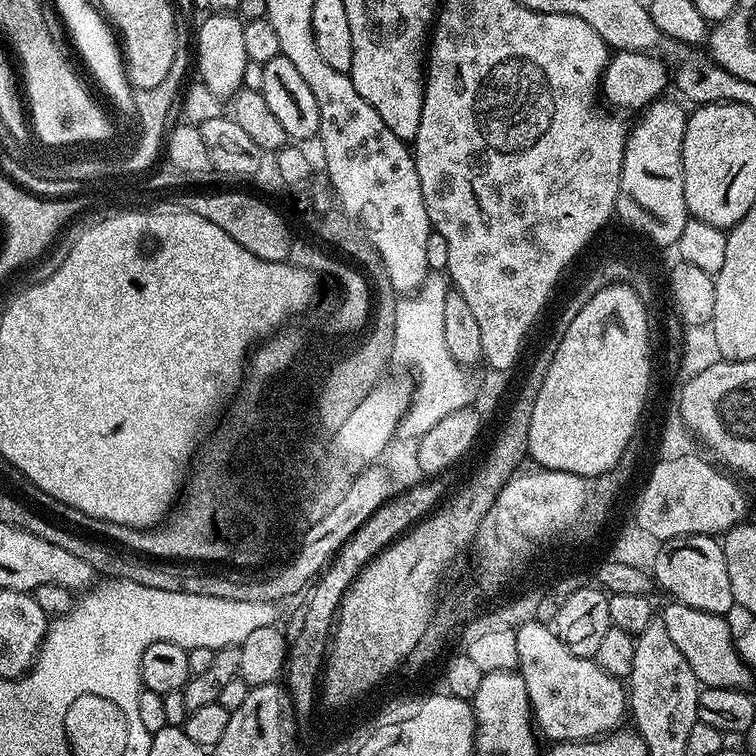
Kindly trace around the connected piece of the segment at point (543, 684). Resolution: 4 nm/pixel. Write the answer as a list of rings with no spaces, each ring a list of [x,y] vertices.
[[[534,619],[516,628],[518,638],[518,671],[526,682],[526,694],[530,698],[532,719],[539,735],[548,739],[548,742],[563,742],[565,740],[595,740],[603,738],[610,732],[621,727],[626,709],[629,707],[629,697],[626,688],[615,676],[608,676],[595,659],[570,654],[570,650],[556,635],[547,623]]]

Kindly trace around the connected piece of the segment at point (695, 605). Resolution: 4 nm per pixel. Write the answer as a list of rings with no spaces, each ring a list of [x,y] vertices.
[[[690,534],[659,545],[652,560],[651,575],[655,583],[669,592],[673,601],[690,606],[694,610],[709,612],[715,616],[728,614],[734,608],[730,590],[730,573],[726,571],[726,554],[723,543],[716,536]]]

